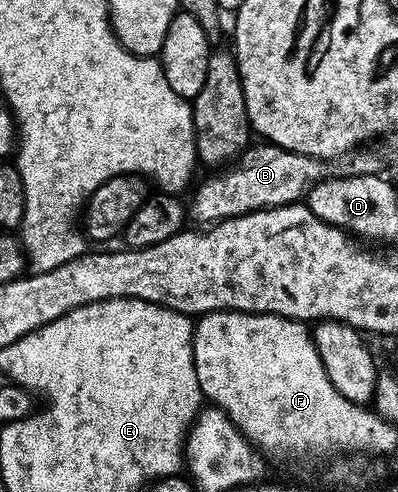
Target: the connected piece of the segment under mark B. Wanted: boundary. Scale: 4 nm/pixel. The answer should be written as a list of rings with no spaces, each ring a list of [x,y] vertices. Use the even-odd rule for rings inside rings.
[[[257,142],[245,149],[232,164],[220,169],[197,188],[193,201],[188,201],[187,212],[198,220],[198,225],[212,226],[243,214],[258,212],[264,208],[278,208],[284,204],[296,204],[308,197],[311,189],[320,180],[330,176],[376,176],[381,169],[381,152],[373,146],[359,146],[332,160],[320,160],[304,156],[278,144]],[[261,143],[261,144],[257,144]],[[257,144],[257,145],[256,145]]]

